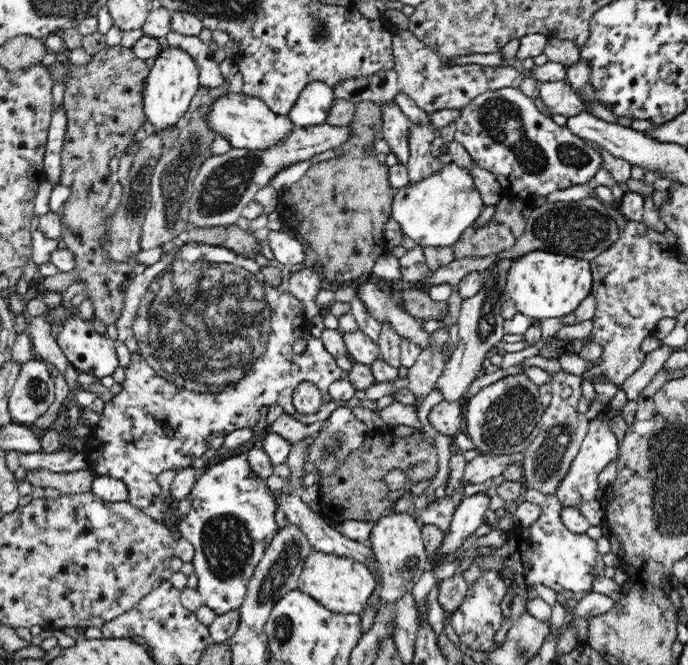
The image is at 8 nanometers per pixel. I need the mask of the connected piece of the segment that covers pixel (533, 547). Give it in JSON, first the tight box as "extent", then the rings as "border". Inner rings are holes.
{"extent":[462,487,604,625],"border":[[[526,487],[524,499],[533,502],[541,508],[540,516],[530,527],[524,528],[522,524],[515,523],[511,531],[506,532],[507,541],[500,547],[489,547],[489,554],[481,554],[480,549],[474,555],[468,567],[462,572],[466,586],[472,586],[482,573],[496,571],[507,583],[506,595],[500,600],[503,618],[509,618],[513,625],[518,617],[526,612],[526,604],[534,596],[534,588],[538,584],[560,592],[591,592],[592,582],[596,578],[604,577],[604,561],[597,549],[597,542],[587,534],[575,534],[560,521],[560,505],[558,499],[552,494],[544,494],[535,488]],[[506,569],[514,571],[513,578],[504,578]],[[513,587],[517,592],[512,592]]]}

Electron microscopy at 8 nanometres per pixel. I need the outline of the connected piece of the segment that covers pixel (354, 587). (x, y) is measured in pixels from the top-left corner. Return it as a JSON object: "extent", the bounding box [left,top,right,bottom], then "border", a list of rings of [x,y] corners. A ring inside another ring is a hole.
{"extent":[298,551,376,614],"border":[[[320,551],[308,556],[299,575],[298,589],[315,598],[332,612],[340,614],[361,614],[376,586],[372,571],[362,563],[352,557],[326,554]]]}

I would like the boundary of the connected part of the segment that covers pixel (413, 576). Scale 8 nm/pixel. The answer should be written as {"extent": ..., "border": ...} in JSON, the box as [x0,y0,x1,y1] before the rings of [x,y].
{"extent":[367,512,432,602],"border":[[[392,512],[388,516],[374,520],[367,544],[373,550],[381,571],[383,587],[380,598],[387,602],[397,601],[410,593],[414,584],[420,580],[420,576],[432,567],[424,553],[425,543],[421,536],[421,524],[409,513]]]}

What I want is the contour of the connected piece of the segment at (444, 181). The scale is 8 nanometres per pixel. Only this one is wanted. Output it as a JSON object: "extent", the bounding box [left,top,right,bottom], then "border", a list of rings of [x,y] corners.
{"extent":[391,162,485,246],"border":[[[448,162],[440,172],[422,178],[418,182],[408,182],[402,189],[396,190],[391,204],[391,218],[398,222],[404,236],[415,240],[423,246],[452,246],[460,234],[480,216],[485,204],[474,186],[474,182],[466,169],[459,168],[455,163]]]}

